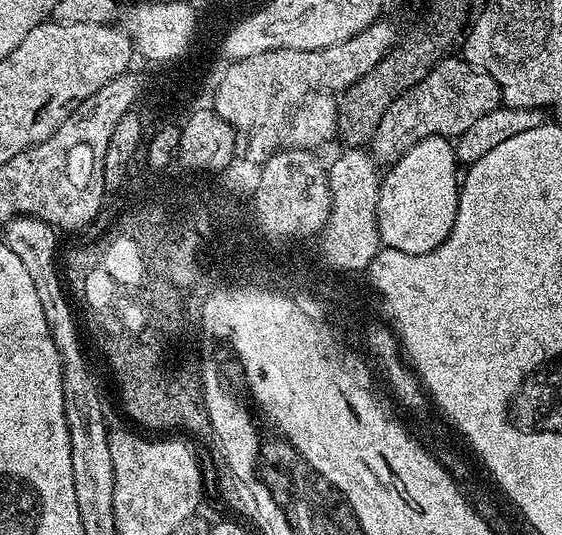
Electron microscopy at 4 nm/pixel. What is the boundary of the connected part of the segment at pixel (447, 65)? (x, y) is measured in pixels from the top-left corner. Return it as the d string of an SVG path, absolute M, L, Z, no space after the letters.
M443 58L420 82L397 96L370 136L368 151L375 161L393 162L416 142L429 136L457 138L484 114L503 107L502 95L488 74L476 70L461 58Z

